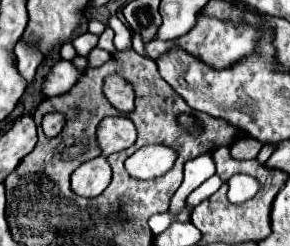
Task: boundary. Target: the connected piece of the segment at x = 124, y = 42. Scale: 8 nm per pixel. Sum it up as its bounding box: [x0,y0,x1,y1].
[109,16,131,50]

